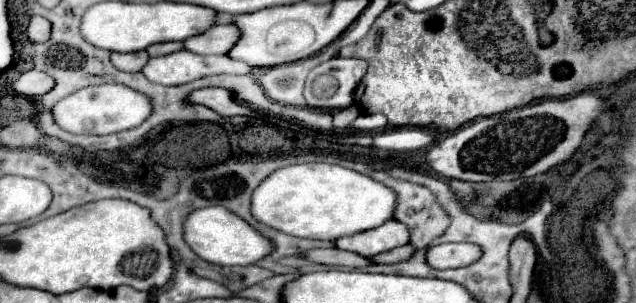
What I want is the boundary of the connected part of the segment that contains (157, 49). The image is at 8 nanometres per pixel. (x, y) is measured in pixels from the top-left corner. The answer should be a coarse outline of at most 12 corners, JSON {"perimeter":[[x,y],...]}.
{"perimeter":[[160,43],[152,45],[146,51],[150,57],[154,57],[152,53],[172,53],[182,49],[182,43]]}

